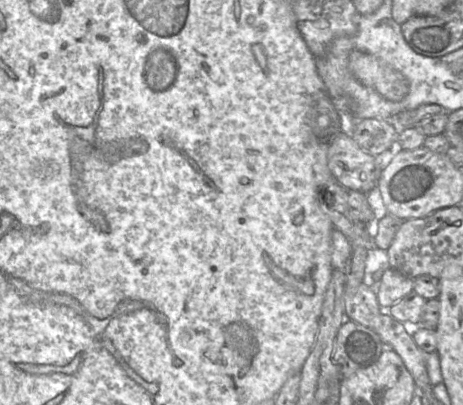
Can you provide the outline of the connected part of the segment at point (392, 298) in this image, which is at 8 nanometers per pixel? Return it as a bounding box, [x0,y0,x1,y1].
[376,269,414,308]

